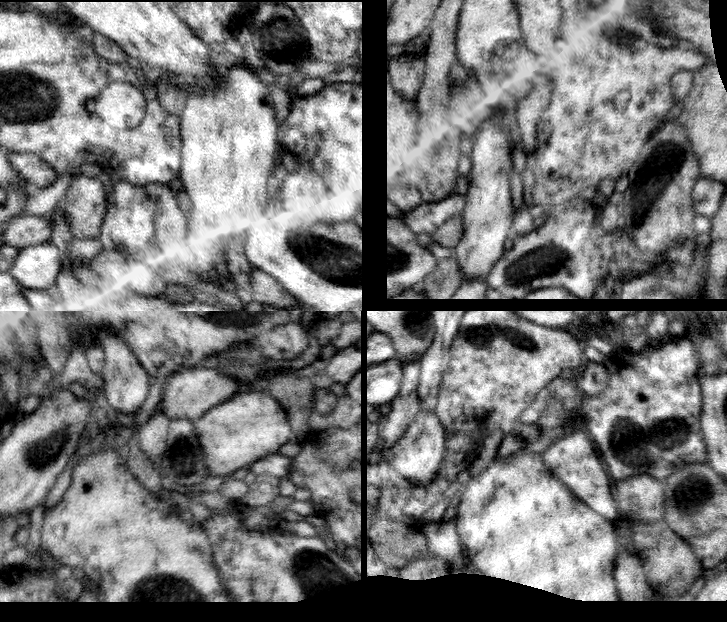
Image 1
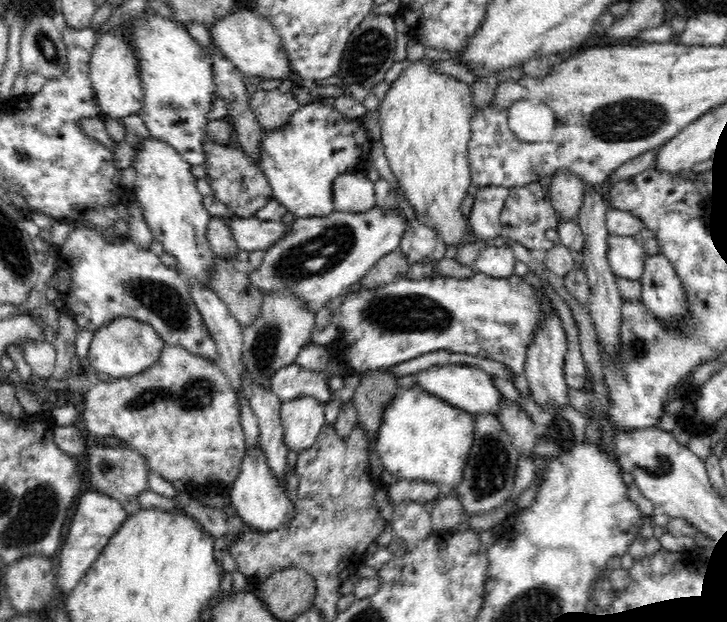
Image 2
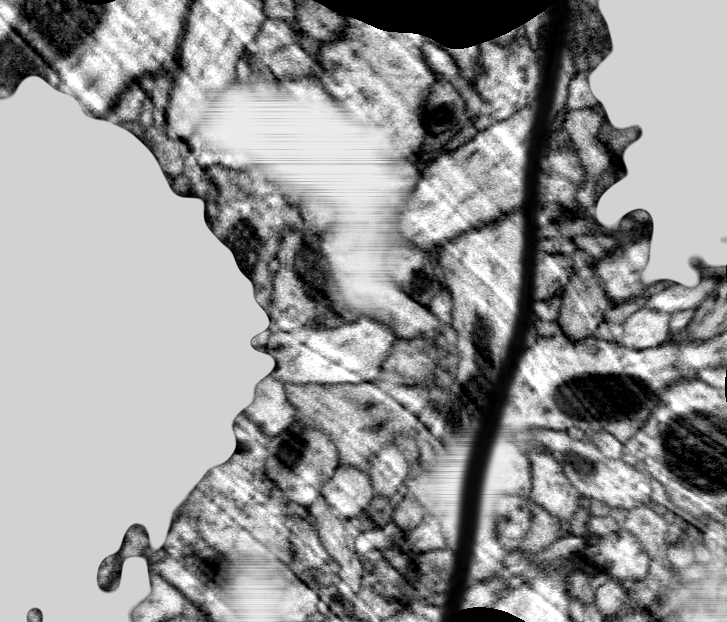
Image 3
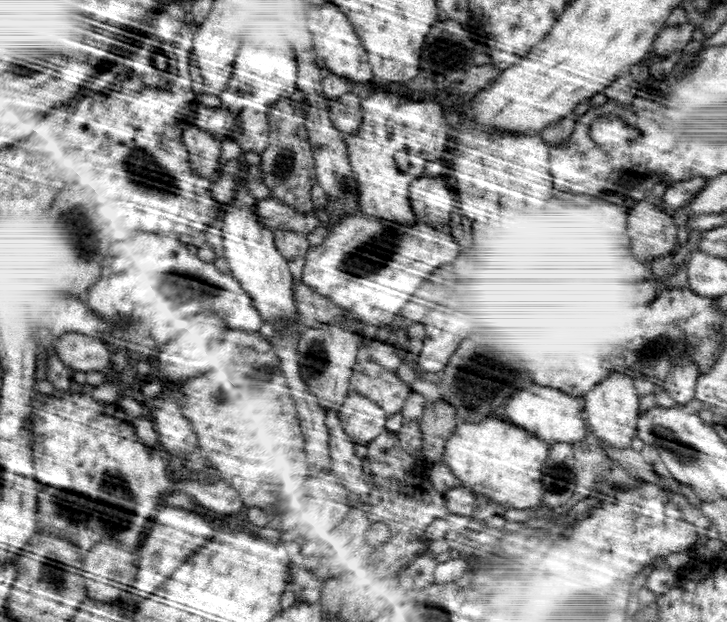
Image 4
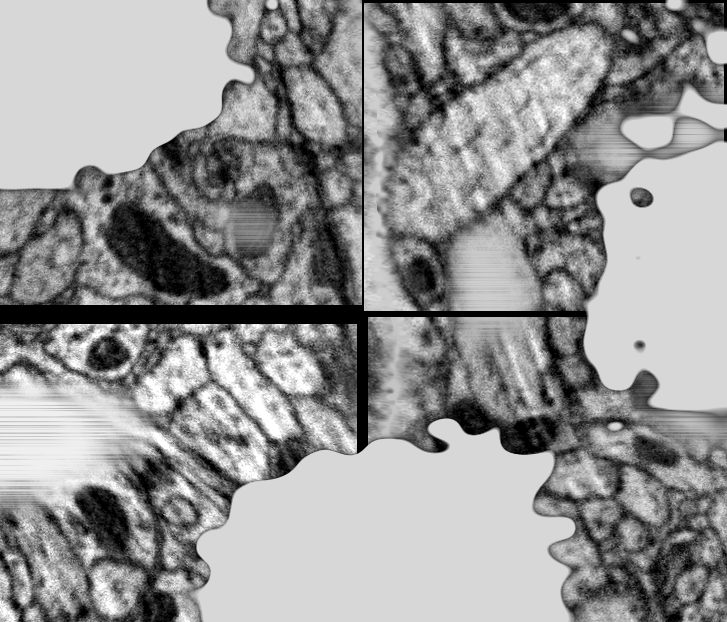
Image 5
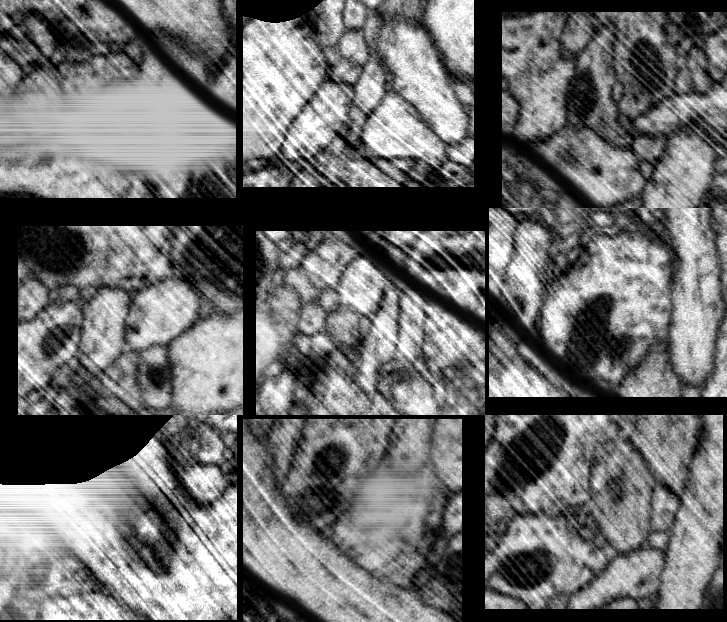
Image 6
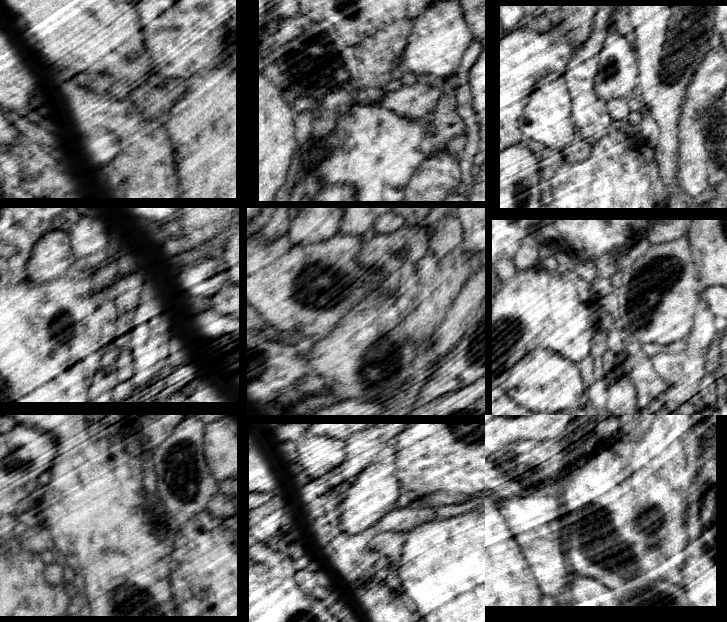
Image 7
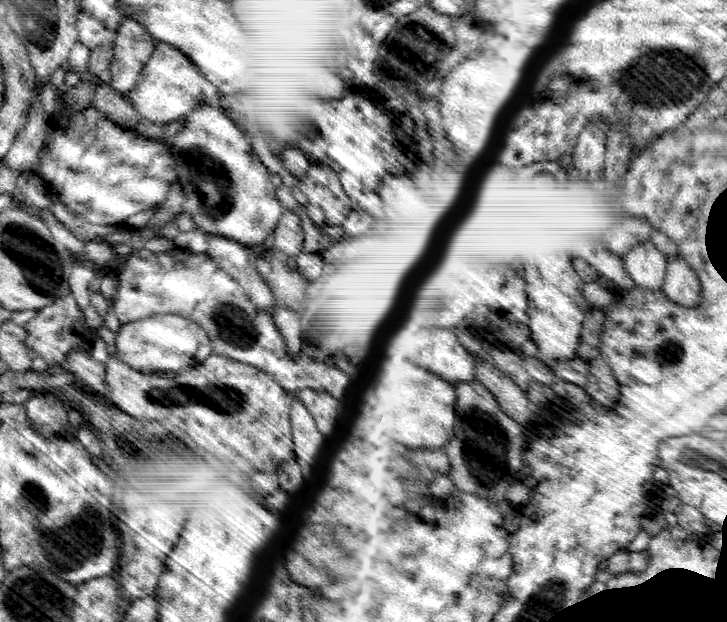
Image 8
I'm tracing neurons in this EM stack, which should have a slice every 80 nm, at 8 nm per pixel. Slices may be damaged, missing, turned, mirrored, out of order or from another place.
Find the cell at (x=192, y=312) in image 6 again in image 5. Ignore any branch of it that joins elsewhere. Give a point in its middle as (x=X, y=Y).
(x=574, y=476)

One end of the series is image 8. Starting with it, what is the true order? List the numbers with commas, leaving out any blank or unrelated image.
8, 7, 2, 1, 4, 6, 3, 5

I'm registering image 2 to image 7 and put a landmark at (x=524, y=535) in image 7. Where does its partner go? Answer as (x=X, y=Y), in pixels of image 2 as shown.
(x=97, y=534)

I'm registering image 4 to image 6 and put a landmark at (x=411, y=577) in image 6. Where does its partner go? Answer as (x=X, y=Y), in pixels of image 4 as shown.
(x=495, y=59)

